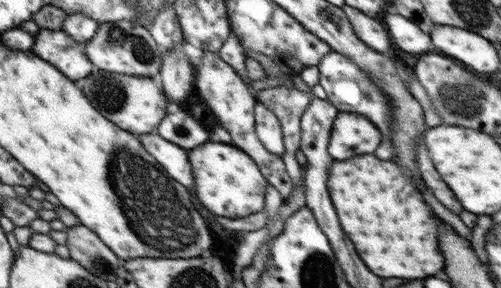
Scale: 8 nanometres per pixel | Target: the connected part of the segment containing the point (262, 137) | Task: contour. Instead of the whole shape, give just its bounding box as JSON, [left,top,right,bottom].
[254,106,285,156]

